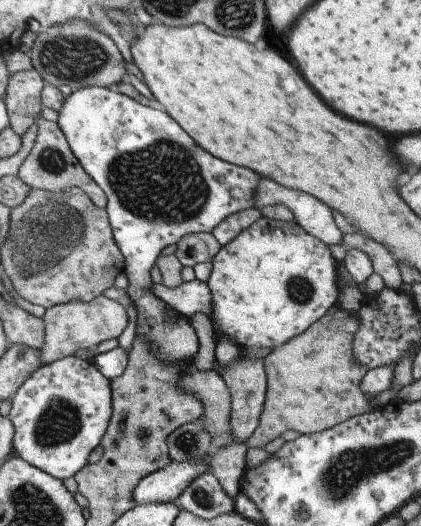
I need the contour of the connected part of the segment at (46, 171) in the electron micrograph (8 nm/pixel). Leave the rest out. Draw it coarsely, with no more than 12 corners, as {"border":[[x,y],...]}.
{"border":[[38,117],[33,152],[18,175],[32,188],[108,196],[57,122]]}

